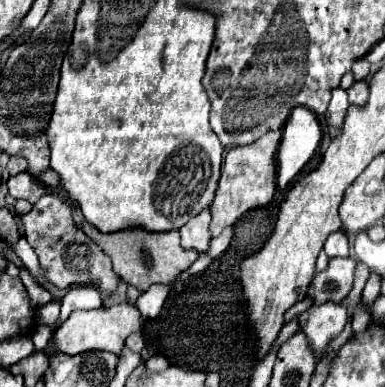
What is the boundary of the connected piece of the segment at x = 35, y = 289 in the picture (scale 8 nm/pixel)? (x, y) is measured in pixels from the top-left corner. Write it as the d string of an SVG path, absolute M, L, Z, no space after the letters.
M19 267L20 278L29 291L31 305L35 308L42 307L52 300L51 294L45 288L36 283L34 278L30 275L25 267Z

